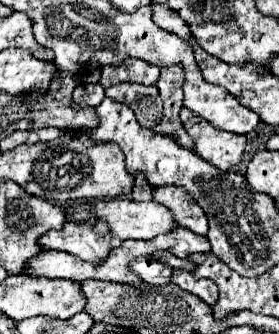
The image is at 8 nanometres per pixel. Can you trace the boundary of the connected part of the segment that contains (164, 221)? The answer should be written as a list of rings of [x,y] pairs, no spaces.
[[[113,199],[113,201],[101,201],[101,203],[83,203],[75,205],[69,209],[67,217],[73,221],[85,221],[89,213],[95,213],[99,219],[103,219],[115,237],[121,241],[125,239],[155,239],[157,235],[165,235],[169,231],[179,229],[177,221],[173,219],[173,213],[167,207],[161,207],[157,201],[149,203],[137,203],[137,201],[127,201],[127,199]]]

